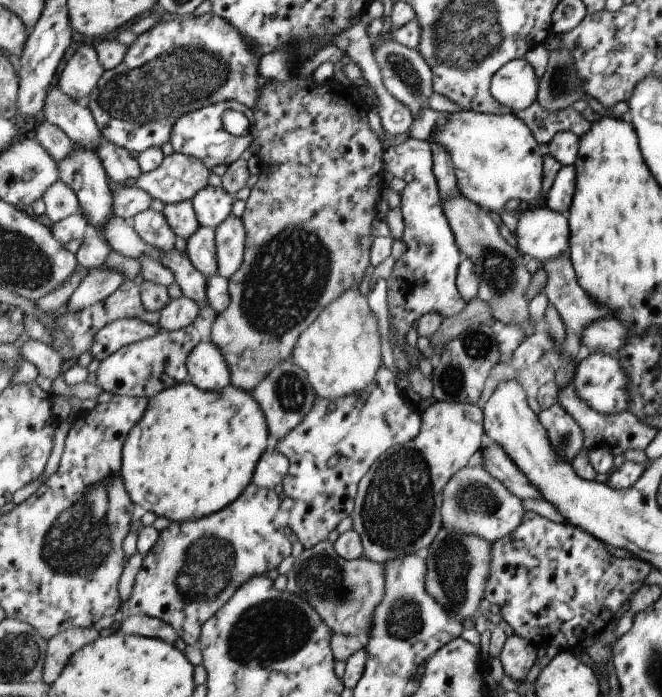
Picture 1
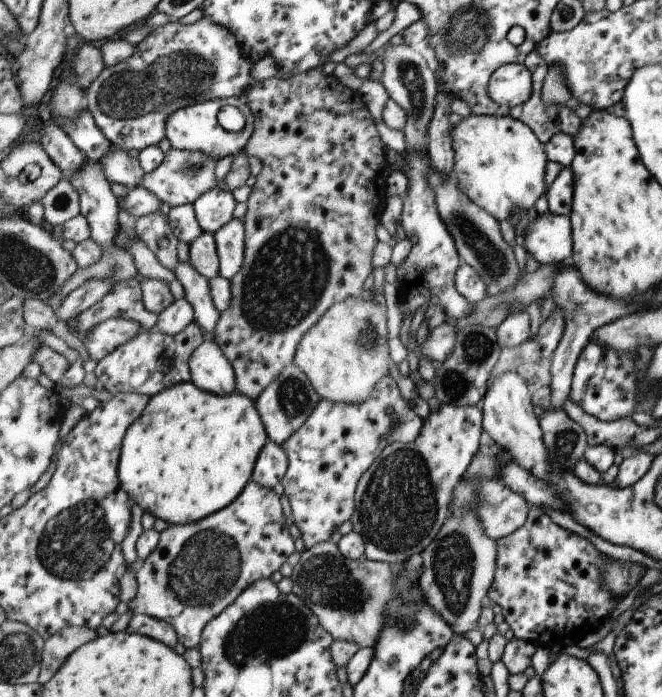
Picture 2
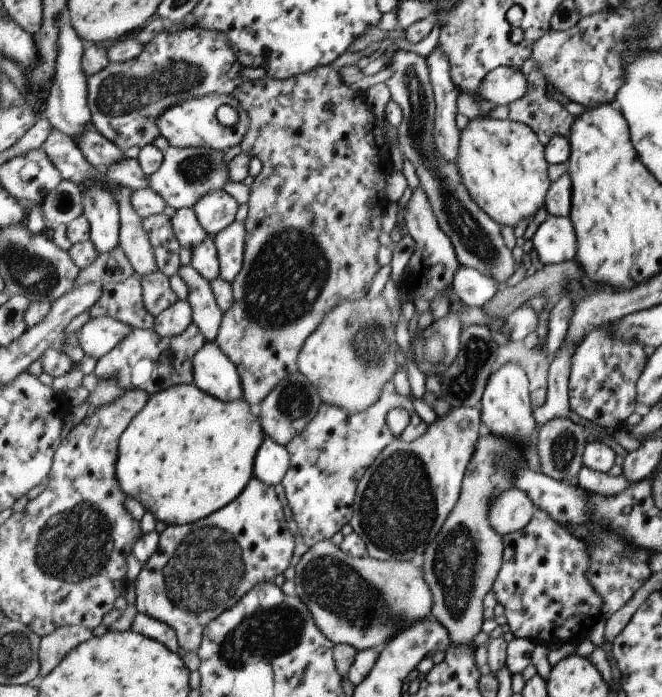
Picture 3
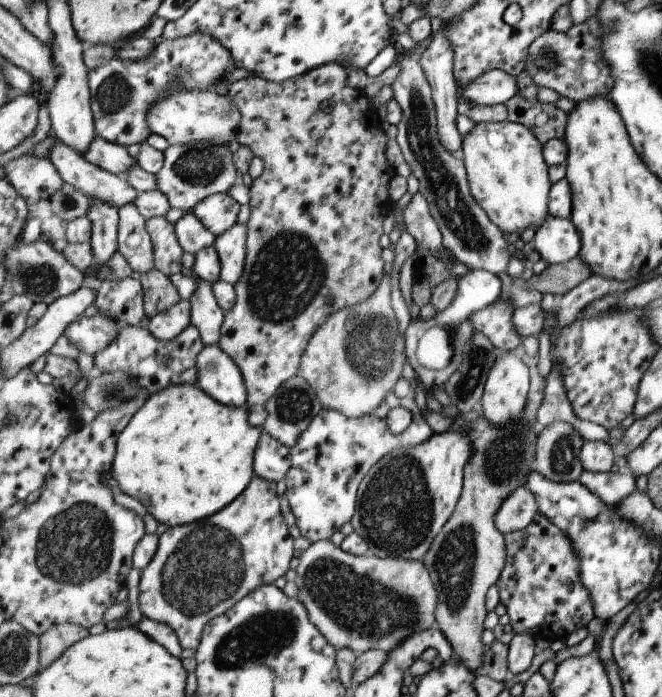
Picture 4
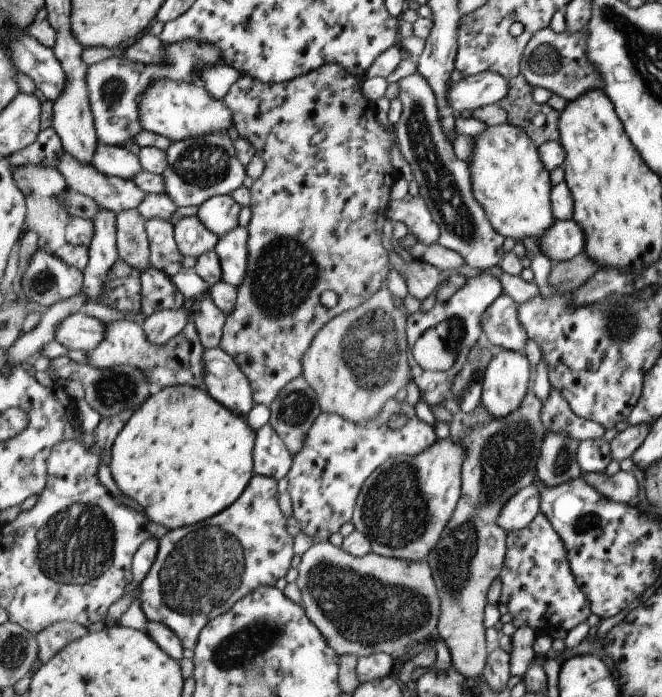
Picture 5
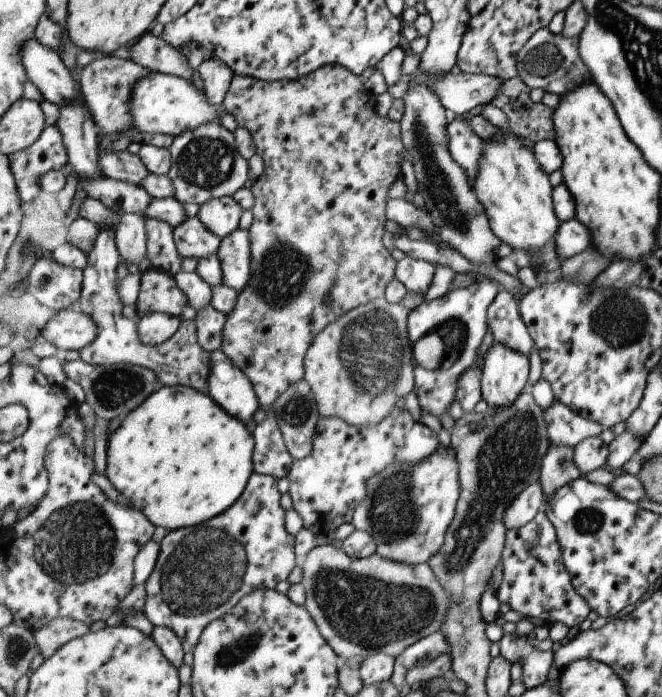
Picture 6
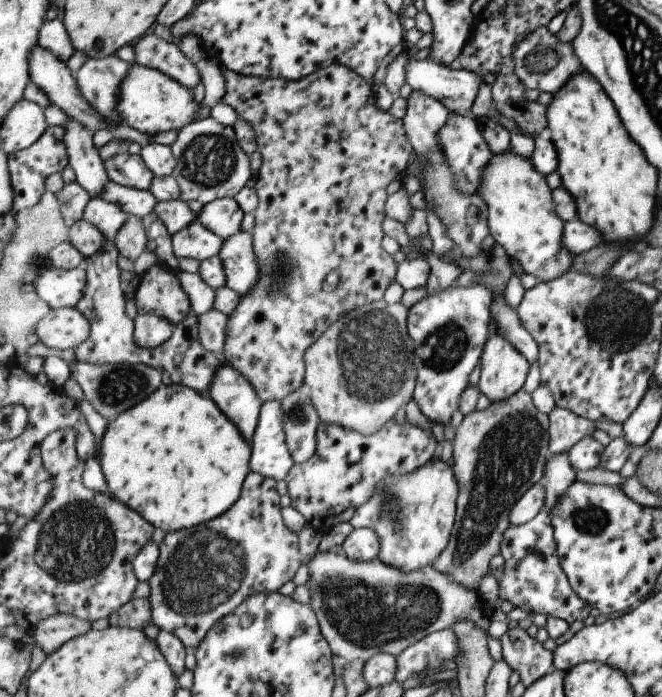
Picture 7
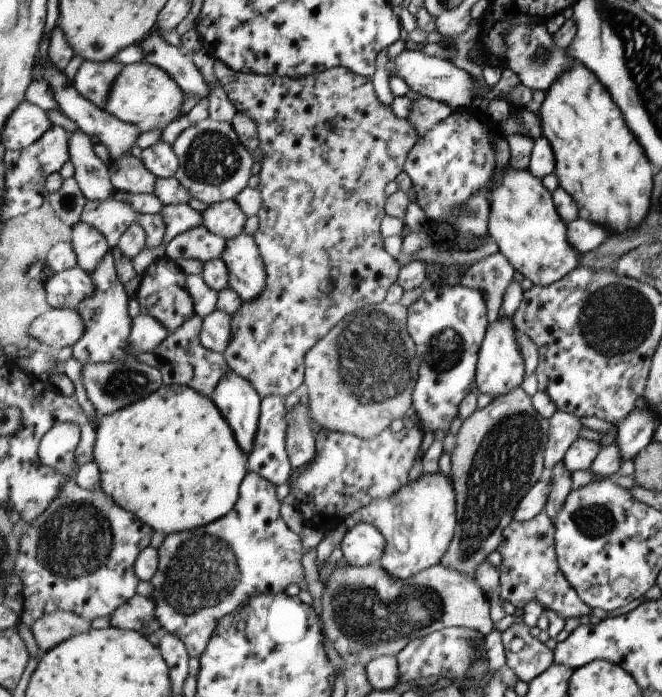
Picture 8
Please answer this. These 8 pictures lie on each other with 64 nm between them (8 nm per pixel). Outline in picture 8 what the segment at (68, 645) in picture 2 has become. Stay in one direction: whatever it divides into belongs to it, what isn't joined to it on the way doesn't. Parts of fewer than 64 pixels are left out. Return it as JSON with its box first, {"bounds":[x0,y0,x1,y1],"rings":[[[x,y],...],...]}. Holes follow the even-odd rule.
{"bounds":[31,610,92,653],"rings":[[[56,610],[37,620],[31,631],[38,648],[46,653],[52,651],[55,647],[59,647],[66,640],[72,639],[73,636],[85,634],[91,629],[92,621],[85,620],[74,612]]]}

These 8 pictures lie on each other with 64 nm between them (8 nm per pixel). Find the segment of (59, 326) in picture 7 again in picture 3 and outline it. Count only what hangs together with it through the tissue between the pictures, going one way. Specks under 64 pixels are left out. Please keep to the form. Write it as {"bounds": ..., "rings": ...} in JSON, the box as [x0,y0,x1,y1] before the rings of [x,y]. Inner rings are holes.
{"bounds":[75,317,133,359],"rings":[[[107,317],[88,320],[75,333],[82,350],[100,359],[117,348],[117,344],[121,344],[131,332],[133,328],[129,322]]]}

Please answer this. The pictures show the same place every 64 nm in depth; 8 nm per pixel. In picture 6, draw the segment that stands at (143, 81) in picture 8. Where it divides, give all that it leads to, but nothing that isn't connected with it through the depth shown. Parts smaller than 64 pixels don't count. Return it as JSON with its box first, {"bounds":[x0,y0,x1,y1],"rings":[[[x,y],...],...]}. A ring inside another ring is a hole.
{"bounds":[133,71,221,137],"rings":[[[151,71],[133,88],[133,121],[138,131],[155,134],[170,134],[173,137],[184,135],[195,128],[219,122],[221,107],[209,102],[207,94],[198,90],[191,81],[175,75]]]}

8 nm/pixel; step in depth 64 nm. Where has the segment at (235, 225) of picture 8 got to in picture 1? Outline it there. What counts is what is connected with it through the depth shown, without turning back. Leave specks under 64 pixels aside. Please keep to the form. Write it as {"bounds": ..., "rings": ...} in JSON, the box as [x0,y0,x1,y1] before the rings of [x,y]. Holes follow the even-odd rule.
{"bounds":[192,185,236,229],"rings":[[[209,185],[197,192],[192,202],[197,212],[200,226],[217,229],[218,226],[233,214],[236,195],[229,194],[222,186]]]}

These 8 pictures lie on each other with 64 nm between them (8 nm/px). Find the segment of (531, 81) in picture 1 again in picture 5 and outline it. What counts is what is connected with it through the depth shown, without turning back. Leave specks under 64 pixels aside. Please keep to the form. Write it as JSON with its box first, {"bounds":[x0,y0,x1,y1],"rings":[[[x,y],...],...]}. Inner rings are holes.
{"bounds":[447,71,509,113],"rings":[[[485,71],[479,75],[462,78],[459,82],[451,82],[447,90],[447,100],[455,113],[475,112],[475,110],[489,106],[507,98],[509,82],[499,72]]]}

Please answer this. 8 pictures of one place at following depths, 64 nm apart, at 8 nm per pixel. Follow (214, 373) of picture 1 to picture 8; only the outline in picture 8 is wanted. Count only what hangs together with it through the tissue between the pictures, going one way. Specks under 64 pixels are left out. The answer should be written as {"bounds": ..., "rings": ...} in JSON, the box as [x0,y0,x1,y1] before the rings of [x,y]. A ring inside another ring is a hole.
{"bounds":[211,371,262,455],"rings":[[[230,371],[219,380],[211,397],[232,425],[241,448],[250,455],[256,446],[262,410],[261,395],[252,381]]]}

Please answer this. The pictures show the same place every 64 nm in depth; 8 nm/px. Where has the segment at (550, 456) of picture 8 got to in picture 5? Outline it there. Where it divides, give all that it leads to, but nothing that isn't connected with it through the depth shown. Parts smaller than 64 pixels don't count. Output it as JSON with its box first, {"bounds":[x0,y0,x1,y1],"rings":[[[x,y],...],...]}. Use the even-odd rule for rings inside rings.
{"bounds":[541,386,608,443],"rings":[[[555,386],[551,388],[549,400],[544,402],[541,420],[548,431],[567,434],[569,438],[579,440],[580,443],[589,439],[602,439],[608,429],[597,421],[577,416],[569,406],[567,398]]]}

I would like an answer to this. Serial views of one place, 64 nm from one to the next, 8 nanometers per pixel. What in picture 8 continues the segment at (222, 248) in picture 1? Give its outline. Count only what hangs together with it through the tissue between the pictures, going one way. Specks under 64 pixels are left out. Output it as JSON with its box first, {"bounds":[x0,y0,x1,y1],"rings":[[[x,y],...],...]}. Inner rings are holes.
{"bounds":[222,234,268,302],"rings":[[[240,234],[227,241],[222,259],[229,271],[229,287],[236,290],[244,302],[257,300],[268,284],[268,268],[265,268],[260,245],[251,234]]]}

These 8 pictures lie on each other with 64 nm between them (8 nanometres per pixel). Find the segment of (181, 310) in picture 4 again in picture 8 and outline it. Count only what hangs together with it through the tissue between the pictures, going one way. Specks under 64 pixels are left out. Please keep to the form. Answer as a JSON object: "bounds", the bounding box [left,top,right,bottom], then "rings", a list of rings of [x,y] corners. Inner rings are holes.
{"bounds":[129,314,169,356],"rings":[[[140,314],[133,319],[133,330],[129,336],[129,352],[139,356],[141,352],[153,352],[169,336],[165,324],[151,315]]]}

